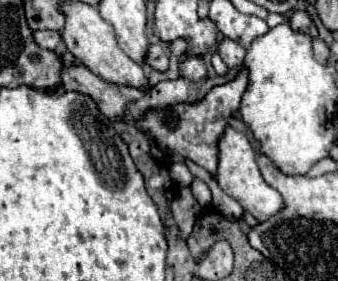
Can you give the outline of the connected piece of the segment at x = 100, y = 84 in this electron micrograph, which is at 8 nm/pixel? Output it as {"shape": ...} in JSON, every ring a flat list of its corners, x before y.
{"shape":[[59,55,59,59,63,63,59,93,77,91,77,93,91,97,97,103,99,111,109,119,123,115,127,101,139,99,143,95,141,89,135,89,135,87,123,87,121,89,117,85,103,81,99,75,91,73,85,65,79,65,79,63,67,65,61,55]]}

